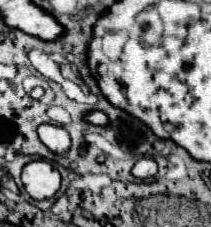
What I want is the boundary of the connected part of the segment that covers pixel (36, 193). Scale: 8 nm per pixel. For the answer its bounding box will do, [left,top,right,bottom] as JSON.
[23,160,61,200]

